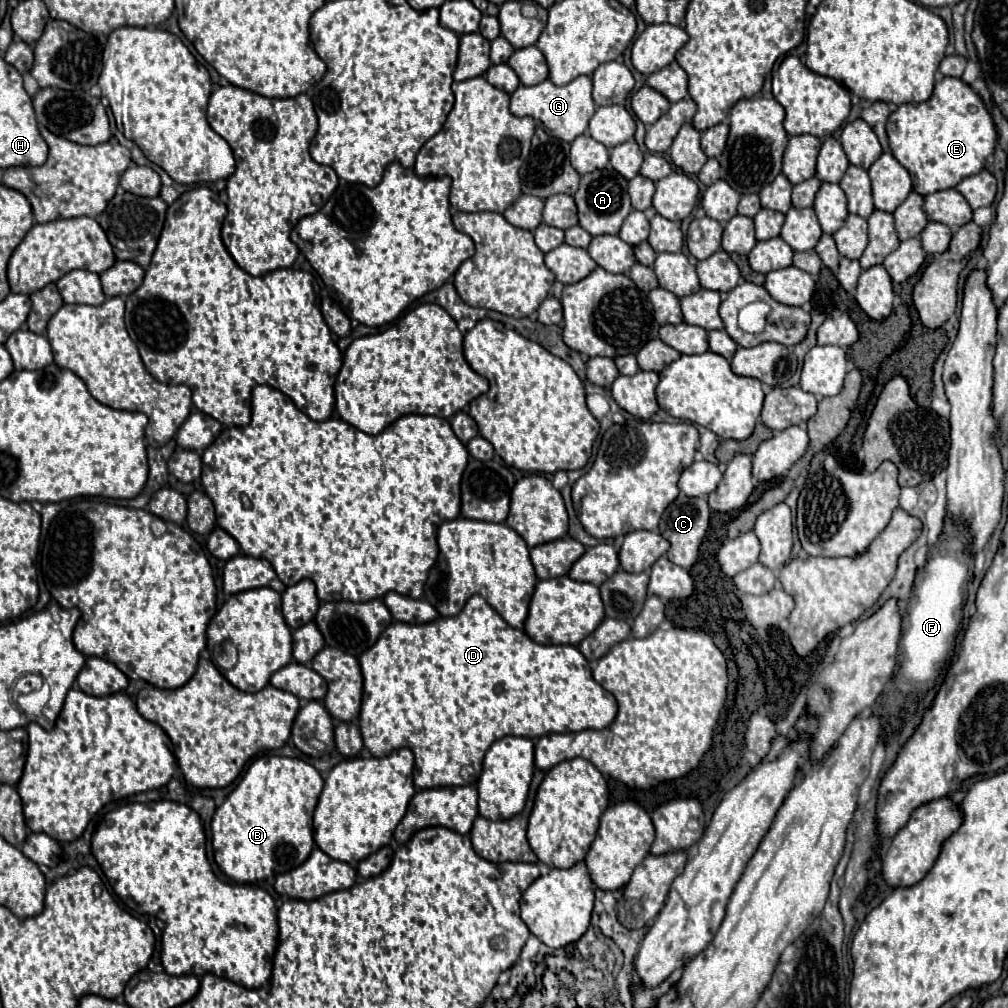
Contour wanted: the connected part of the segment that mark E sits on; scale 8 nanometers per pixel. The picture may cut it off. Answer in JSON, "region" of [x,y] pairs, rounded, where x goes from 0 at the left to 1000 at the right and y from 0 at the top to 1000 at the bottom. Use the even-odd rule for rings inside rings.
{"region":[[[938,75],[936,79],[928,81],[926,95],[920,101],[914,103],[894,103],[880,119],[880,135],[882,135],[882,145],[884,153],[892,159],[896,167],[906,177],[908,190],[920,194],[932,188],[947,187],[955,177],[971,173],[977,167],[979,157],[987,151],[989,143],[989,125],[985,121],[985,115],[979,111],[975,99],[971,93],[963,89],[953,77],[943,77]]]}

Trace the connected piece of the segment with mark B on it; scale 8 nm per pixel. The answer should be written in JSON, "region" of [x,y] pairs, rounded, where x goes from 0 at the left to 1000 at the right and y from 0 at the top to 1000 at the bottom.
{"region":[[[257,750],[249,756],[225,794],[213,804],[209,825],[215,859],[233,875],[257,875],[299,859],[311,843],[311,804],[320,784],[316,766],[283,750]]]}

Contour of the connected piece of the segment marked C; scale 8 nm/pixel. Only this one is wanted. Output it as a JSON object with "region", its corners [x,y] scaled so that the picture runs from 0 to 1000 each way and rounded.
{"region":[[[674,490],[658,508],[654,528],[666,538],[662,548],[668,560],[684,565],[693,552],[693,542],[703,524],[703,502],[699,494]]]}

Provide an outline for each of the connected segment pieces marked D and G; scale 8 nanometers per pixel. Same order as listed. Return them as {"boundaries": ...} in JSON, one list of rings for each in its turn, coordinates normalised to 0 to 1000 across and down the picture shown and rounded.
{"boundaries":[[[[467,591],[461,603],[455,611],[449,613],[434,613],[424,619],[402,619],[402,617],[390,617],[382,627],[376,631],[372,641],[368,641],[358,653],[358,667],[360,667],[360,700],[356,710],[356,722],[360,728],[362,742],[370,750],[384,750],[390,742],[406,742],[412,748],[412,780],[422,782],[439,782],[439,780],[461,780],[461,774],[457,772],[459,760],[469,760],[471,768],[477,768],[479,752],[485,740],[499,732],[499,730],[521,730],[521,732],[537,732],[545,726],[576,726],[582,722],[602,722],[610,710],[612,710],[612,694],[606,687],[598,685],[586,671],[584,657],[570,641],[537,641],[529,637],[519,625],[507,623],[477,591]]],[[[574,75],[561,85],[551,85],[547,79],[539,79],[531,85],[515,85],[507,93],[507,111],[511,115],[527,115],[535,121],[547,135],[553,135],[561,141],[568,141],[582,129],[586,115],[590,113],[590,101],[586,97],[586,77]]]]}

